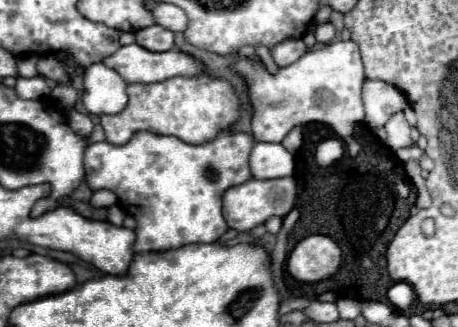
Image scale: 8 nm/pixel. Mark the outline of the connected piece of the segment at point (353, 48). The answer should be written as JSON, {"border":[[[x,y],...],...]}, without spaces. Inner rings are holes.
{"border":[[[335,41],[317,51],[307,51],[299,61],[279,69],[275,75],[267,73],[259,59],[239,59],[233,69],[247,79],[249,97],[253,103],[253,137],[255,141],[281,143],[295,125],[327,123],[339,137],[351,137],[353,125],[365,119],[361,103],[363,61],[355,41]]]}

